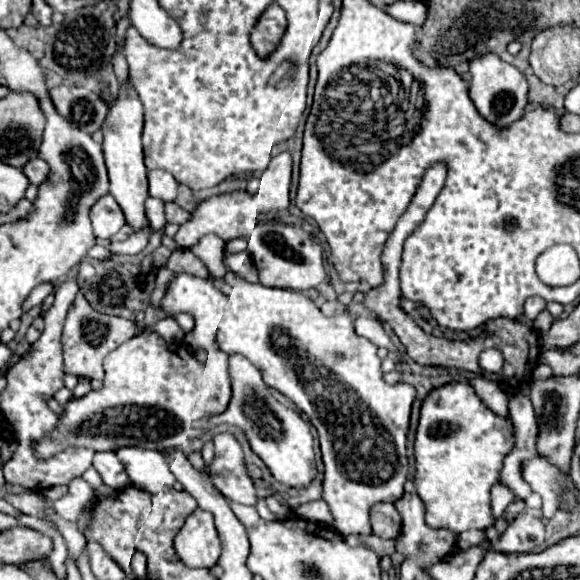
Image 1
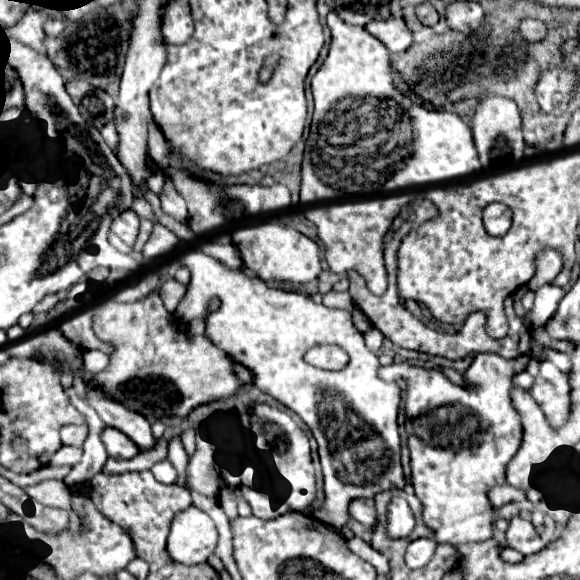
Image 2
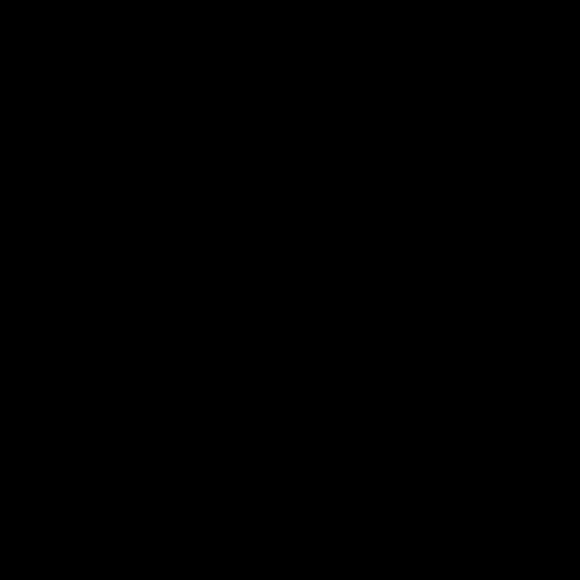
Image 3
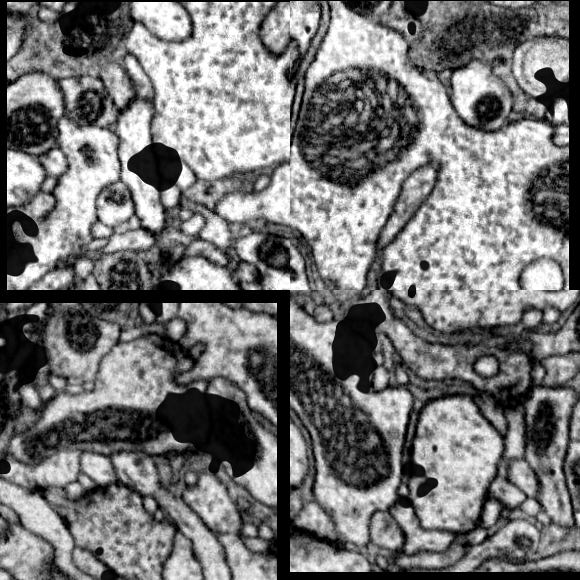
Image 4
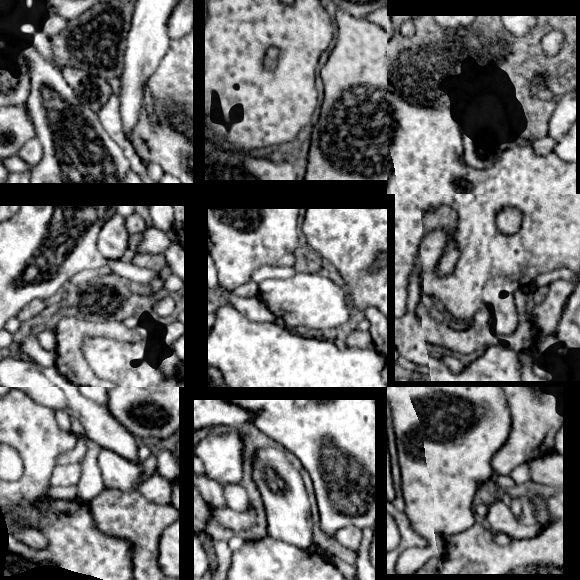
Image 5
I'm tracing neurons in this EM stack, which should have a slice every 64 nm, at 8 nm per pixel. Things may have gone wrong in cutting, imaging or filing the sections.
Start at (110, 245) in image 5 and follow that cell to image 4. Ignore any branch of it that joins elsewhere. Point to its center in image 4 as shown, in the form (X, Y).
(114, 204)

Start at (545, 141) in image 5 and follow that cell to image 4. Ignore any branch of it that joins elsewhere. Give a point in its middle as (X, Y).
(564, 135)

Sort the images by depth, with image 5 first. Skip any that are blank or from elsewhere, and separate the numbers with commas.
5, 2, 1, 4

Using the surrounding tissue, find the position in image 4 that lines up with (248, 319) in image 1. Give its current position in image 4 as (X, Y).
(230, 344)

